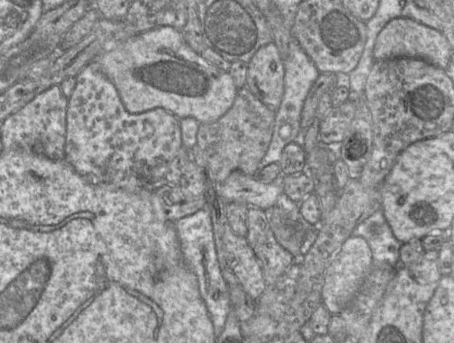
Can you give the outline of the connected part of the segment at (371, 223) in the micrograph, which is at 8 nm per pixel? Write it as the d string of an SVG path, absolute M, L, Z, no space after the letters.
M381 210L358 224L353 236L362 237L368 242L372 251L373 265L385 263L392 266L400 265L399 250L402 243L394 237Z

